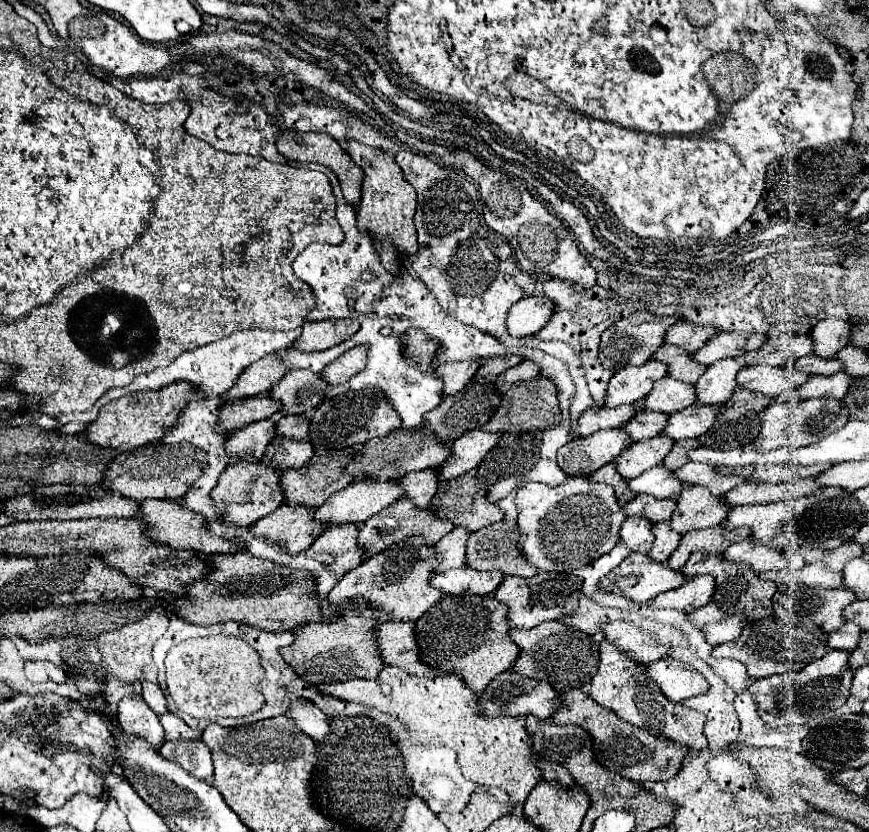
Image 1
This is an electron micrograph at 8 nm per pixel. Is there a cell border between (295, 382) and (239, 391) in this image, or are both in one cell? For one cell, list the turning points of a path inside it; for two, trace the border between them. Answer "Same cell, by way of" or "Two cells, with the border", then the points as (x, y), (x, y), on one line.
Two cells, with the border (269, 394), (269, 392), (273, 390), (273, 388), (277, 386), (279, 382), (281, 382), (282, 377), (284, 377), (284, 375), (289, 374), (291, 370)

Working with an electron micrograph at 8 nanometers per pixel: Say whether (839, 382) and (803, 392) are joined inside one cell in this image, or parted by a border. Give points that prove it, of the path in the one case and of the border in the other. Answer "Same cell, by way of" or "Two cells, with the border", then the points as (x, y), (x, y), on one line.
Same cell, by way of (821, 384)

